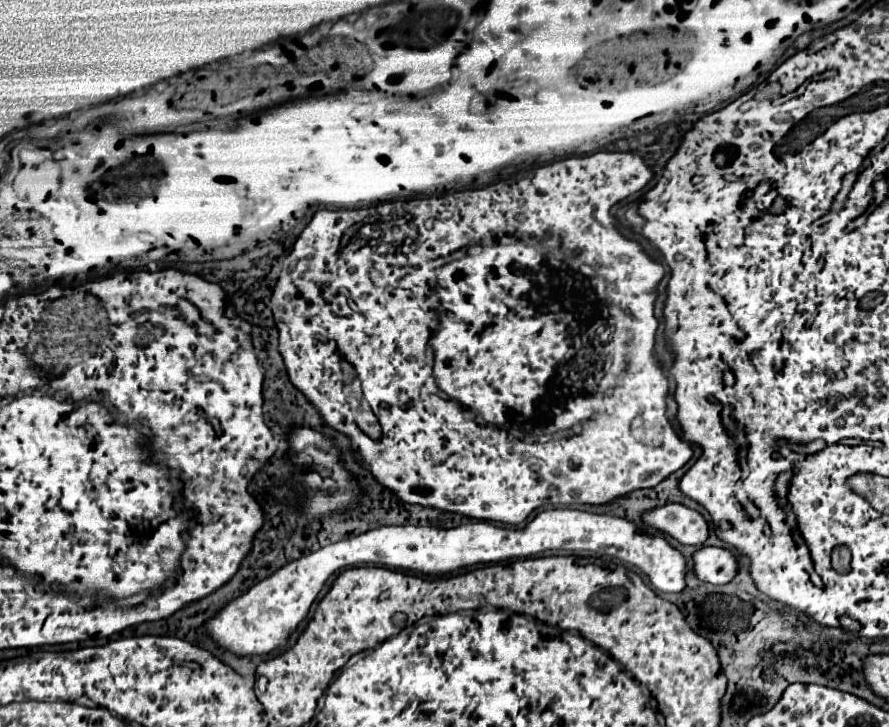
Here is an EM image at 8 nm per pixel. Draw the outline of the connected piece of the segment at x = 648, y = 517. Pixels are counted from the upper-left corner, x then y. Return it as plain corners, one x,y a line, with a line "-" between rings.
665,504
645,510
641,514
641,520
645,526
655,528
681,544
701,546
709,536
709,526
705,518
683,504

